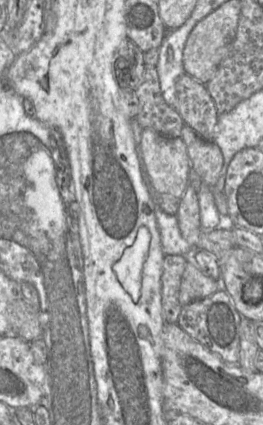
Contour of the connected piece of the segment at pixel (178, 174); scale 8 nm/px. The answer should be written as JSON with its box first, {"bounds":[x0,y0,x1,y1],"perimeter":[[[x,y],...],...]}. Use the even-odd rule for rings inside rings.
{"bounds":[140,128,191,200],"perimeter":[[[146,128],[142,131],[140,150],[144,176],[149,178],[154,191],[158,195],[166,194],[180,200],[189,185],[191,167],[182,137],[171,138]]]}

